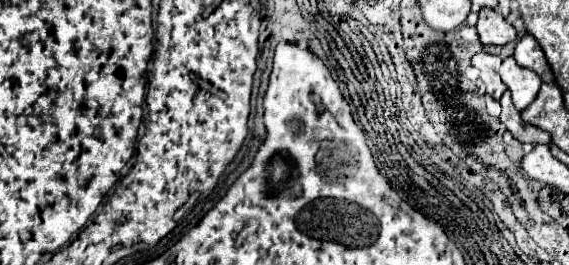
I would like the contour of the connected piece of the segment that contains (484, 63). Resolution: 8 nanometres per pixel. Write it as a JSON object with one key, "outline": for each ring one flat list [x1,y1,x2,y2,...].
{"outline":[[477,53,473,59,471,59,473,67,477,67,481,71,479,79,485,83,487,87,487,93,493,97,493,99,501,99,501,93,505,93,505,83,501,81,499,77,499,65,501,65,501,57,497,55,491,55,491,53]]}

